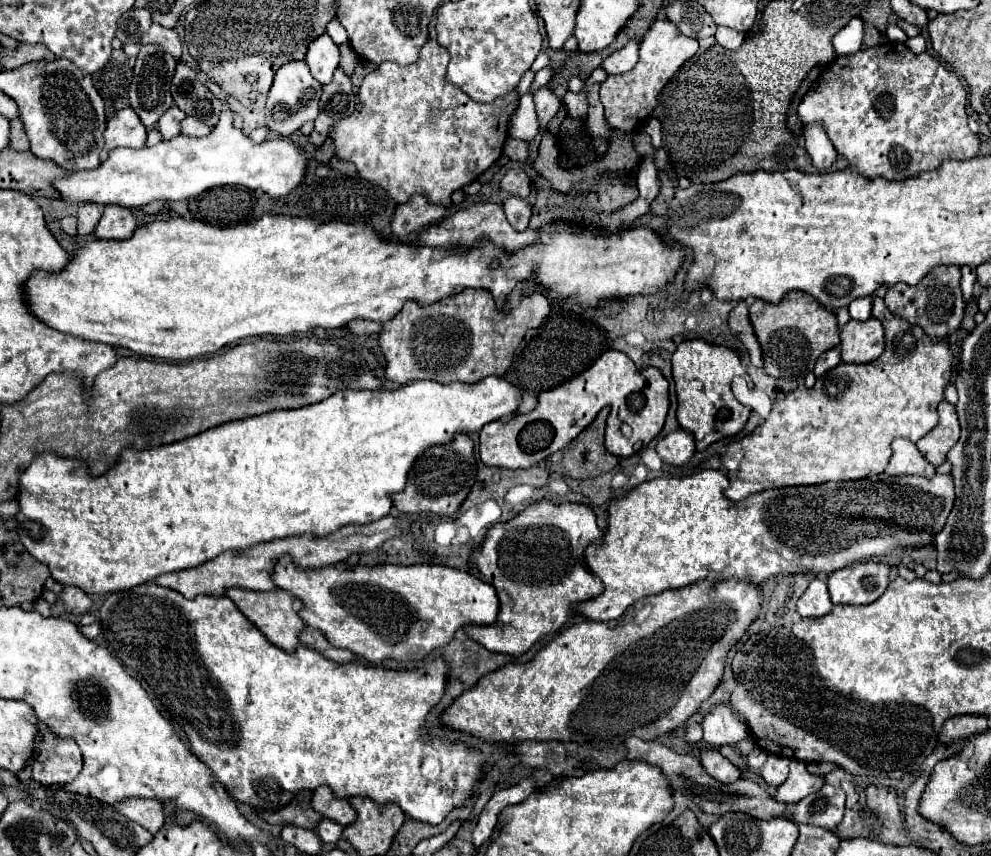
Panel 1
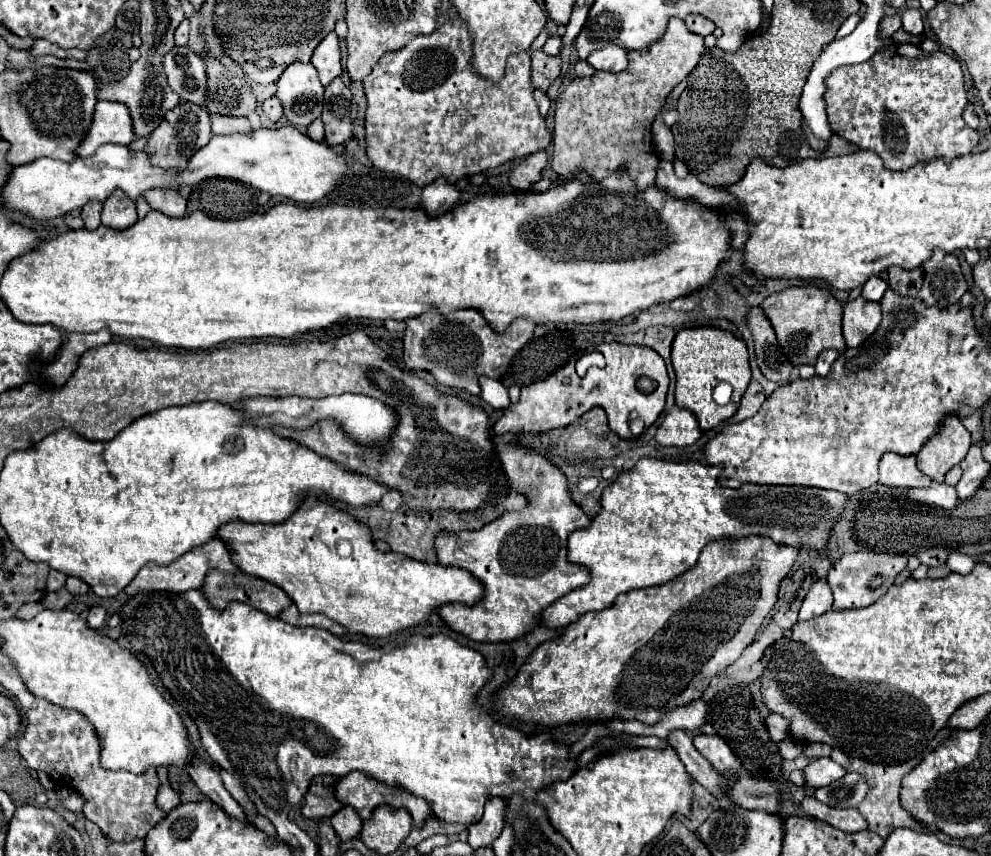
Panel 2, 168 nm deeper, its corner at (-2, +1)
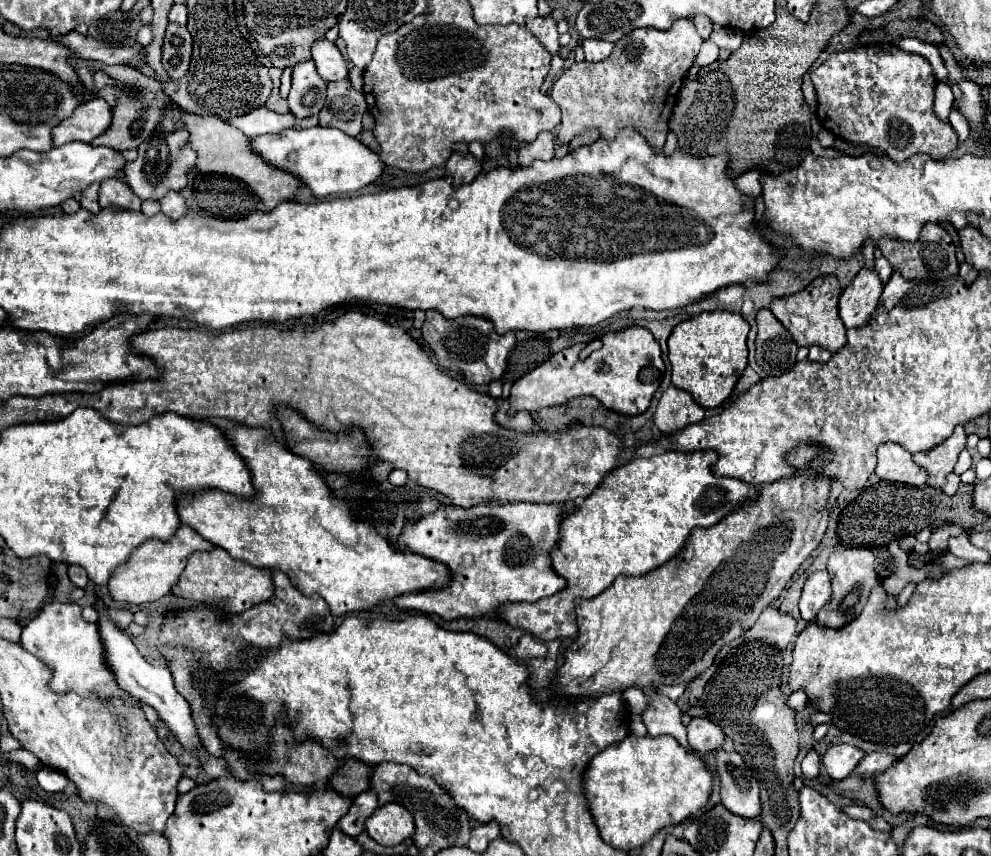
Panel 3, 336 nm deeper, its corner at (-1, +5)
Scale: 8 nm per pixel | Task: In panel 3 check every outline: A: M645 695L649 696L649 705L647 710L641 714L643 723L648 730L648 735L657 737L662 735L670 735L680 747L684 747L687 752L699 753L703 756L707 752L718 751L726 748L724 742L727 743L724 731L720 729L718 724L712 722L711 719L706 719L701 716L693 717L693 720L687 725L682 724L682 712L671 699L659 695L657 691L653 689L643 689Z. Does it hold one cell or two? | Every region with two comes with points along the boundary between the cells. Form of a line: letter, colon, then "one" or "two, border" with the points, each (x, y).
A: two, border (686, 726), (687, 742), (695, 752)

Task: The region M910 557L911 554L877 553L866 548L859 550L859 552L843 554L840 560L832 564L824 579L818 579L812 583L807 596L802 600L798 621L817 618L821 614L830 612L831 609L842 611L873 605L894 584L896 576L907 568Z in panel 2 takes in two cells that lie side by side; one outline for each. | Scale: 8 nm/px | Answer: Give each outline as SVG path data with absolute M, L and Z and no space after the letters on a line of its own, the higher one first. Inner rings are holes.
M866 548L843 554L840 560L832 564L825 577L834 599L832 610L861 609L873 605L894 584L896 576L907 568L910 557L911 554L877 553Z
M818 579L812 583L807 596L802 600L801 608L798 612L798 621L807 621L821 614L830 612L834 599L832 590L827 579Z

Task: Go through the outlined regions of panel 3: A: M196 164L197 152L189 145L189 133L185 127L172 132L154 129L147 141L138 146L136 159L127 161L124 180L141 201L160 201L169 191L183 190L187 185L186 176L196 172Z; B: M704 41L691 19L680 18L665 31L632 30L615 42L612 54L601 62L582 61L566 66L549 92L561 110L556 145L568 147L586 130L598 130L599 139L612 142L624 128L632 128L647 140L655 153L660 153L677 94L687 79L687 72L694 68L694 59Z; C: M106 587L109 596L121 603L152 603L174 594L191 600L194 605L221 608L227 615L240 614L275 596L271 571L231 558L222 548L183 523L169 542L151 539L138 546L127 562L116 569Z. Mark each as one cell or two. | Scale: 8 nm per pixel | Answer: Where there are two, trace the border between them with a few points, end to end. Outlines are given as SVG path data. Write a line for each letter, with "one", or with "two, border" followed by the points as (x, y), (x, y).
A: one
B: one
C: two, border (217, 547), (210, 551), (194, 551), (187, 558), (187, 563), (171, 590), (172, 593)

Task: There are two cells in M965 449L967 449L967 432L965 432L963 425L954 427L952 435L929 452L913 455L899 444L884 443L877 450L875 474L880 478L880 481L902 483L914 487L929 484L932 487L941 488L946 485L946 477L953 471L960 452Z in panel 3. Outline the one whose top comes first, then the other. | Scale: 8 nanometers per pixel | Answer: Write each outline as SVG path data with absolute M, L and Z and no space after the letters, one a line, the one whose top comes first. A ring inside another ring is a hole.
M963 425L954 427L946 441L929 452L915 453L914 463L928 471L929 485L941 488L946 485L946 477L953 471L958 456L967 449L967 432Z
M884 443L878 447L875 474L880 481L914 487L929 483L928 471L914 463L911 452L895 443Z

